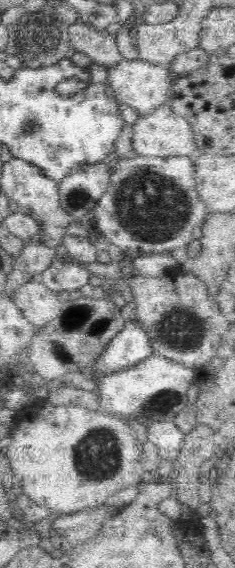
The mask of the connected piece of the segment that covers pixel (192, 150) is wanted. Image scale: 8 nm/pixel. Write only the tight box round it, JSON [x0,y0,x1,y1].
[132,103,198,158]

